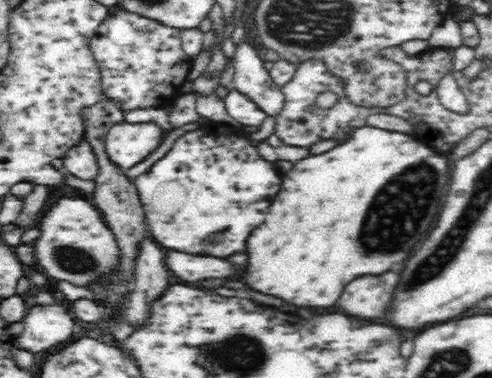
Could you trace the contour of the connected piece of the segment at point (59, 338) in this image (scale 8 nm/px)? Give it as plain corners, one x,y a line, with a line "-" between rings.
58,302
50,303
50,305
36,304
27,310
23,319
24,331
20,337
16,337
18,339
16,343
34,353
46,353
46,351
56,351
56,349
64,347
68,341
72,341
74,331
76,331
76,317
72,313
68,313
68,307
58,305

